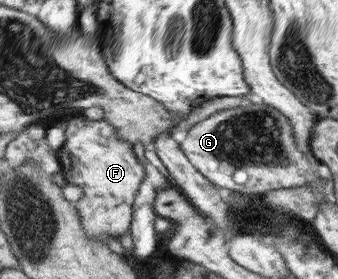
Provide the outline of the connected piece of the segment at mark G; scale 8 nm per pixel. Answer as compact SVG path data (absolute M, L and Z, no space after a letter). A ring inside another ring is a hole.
M263 102L259 104L242 103L235 108L215 112L195 123L187 131L183 141L179 143L179 148L193 168L197 172L201 172L221 192L258 196L267 191L311 185L318 176L315 166L309 164L309 160L303 156L303 152L297 150L289 120L281 112L277 112L275 108L271 108Z

